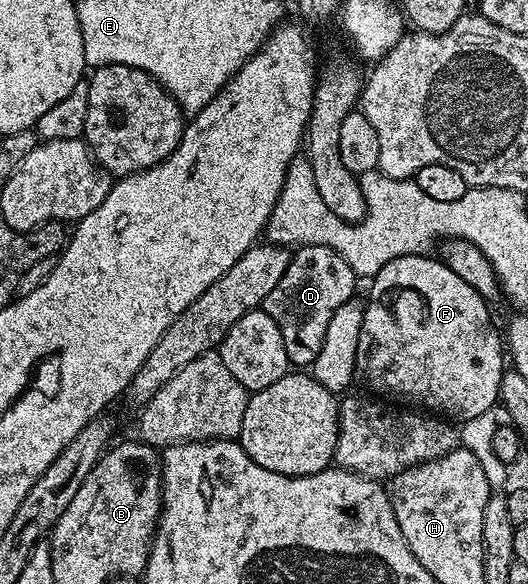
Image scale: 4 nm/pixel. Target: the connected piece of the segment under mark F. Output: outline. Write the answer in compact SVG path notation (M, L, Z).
M415 253L390 259L390 263L371 278L372 290L364 305L356 367L362 381L364 377L365 383L373 389L373 394L416 411L427 411L452 423L463 423L474 419L474 415L482 415L482 411L490 411L490 407L500 401L506 345L501 330L499 333L492 322L489 302L474 291L466 279L450 271L443 260L436 258L435 261L434 258Z

